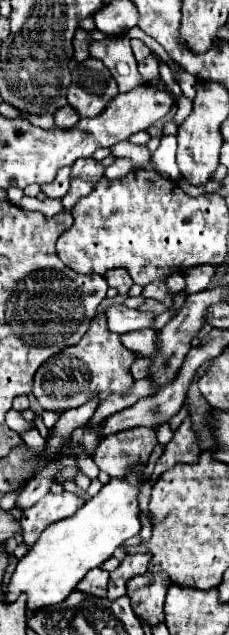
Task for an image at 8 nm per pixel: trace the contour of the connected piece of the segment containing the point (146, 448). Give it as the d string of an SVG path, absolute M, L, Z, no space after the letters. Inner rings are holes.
M127 429L123 433L105 437L99 443L93 461L109 477L123 477L123 473L131 473L131 469L135 469L139 463L145 465L155 445L155 429Z

